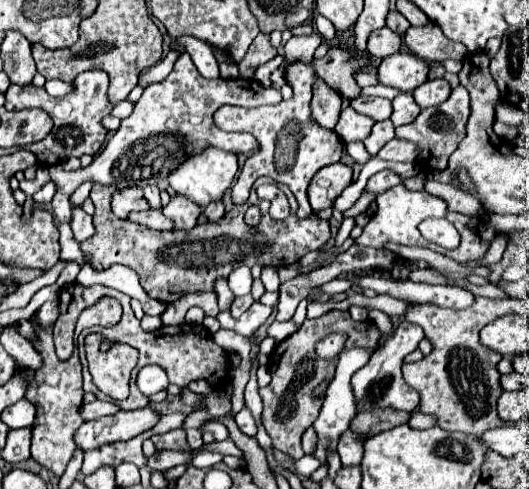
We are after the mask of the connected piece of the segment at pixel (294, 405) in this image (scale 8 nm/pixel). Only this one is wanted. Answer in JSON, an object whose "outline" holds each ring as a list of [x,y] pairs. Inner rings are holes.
{"outline":[[[332,310],[316,320],[304,320],[300,330],[296,334],[292,334],[290,338],[286,338],[284,342],[280,342],[276,346],[276,350],[270,354],[268,370],[270,370],[272,382],[266,388],[260,388],[260,396],[264,402],[262,422],[264,422],[268,436],[274,442],[274,448],[282,450],[284,454],[288,454],[294,460],[304,456],[304,450],[300,444],[302,434],[306,432],[306,428],[310,428],[314,424],[314,420],[318,418],[320,406],[322,406],[322,402],[312,400],[312,392],[320,382],[332,380],[332,376],[334,376],[336,362],[334,360],[326,362],[314,352],[316,342],[330,332],[346,332],[348,334],[346,348],[364,346],[364,348],[376,350],[378,342],[382,338],[380,330],[372,322],[354,322],[350,318],[348,310]]]}

